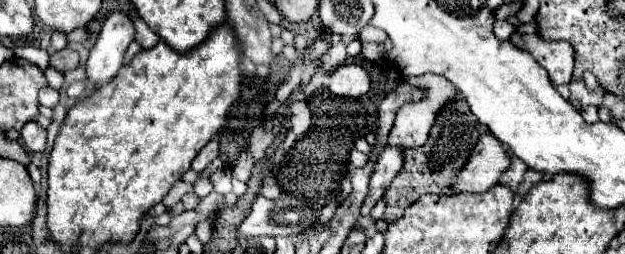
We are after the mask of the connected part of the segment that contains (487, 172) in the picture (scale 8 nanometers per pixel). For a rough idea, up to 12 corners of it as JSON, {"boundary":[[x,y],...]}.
{"boundary":[[490,132],[456,176],[456,192],[486,192],[510,166]]}

